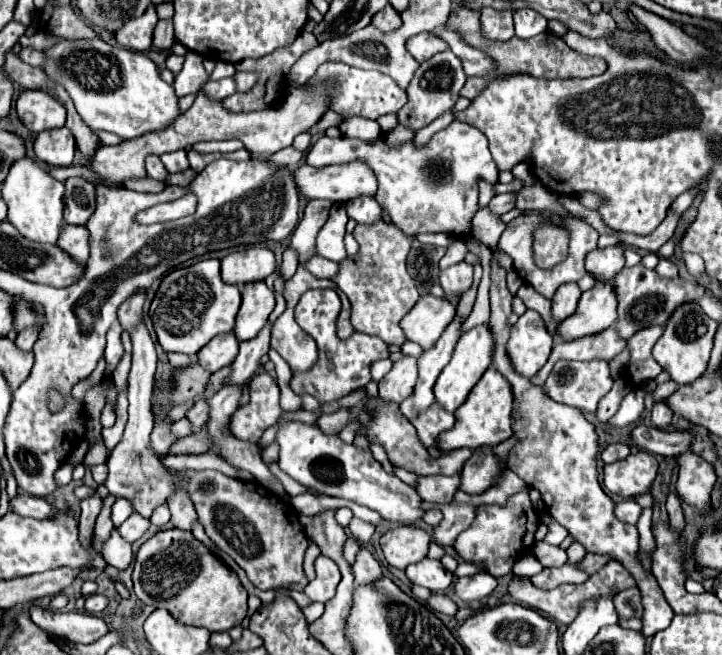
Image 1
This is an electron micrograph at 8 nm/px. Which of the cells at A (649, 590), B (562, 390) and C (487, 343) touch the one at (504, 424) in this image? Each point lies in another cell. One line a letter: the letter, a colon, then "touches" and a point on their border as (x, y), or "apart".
A: touches (504, 378)
B: apart
C: touches (471, 389)

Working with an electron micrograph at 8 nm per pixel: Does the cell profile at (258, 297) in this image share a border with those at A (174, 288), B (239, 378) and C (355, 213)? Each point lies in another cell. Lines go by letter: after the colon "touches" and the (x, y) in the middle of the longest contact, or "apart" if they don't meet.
A: touches (238, 309)
B: touches (256, 335)
C: apart

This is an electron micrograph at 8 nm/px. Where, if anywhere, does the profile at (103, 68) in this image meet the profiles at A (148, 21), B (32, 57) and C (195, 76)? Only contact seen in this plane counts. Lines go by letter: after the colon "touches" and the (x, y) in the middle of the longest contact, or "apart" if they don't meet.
A: touches (131, 48)
B: touches (47, 60)
C: touches (174, 91)

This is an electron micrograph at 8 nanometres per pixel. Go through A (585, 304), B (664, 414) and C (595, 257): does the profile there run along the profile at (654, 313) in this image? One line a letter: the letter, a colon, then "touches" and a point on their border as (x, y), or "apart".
A: touches (616, 301)
B: apart
C: touches (618, 271)

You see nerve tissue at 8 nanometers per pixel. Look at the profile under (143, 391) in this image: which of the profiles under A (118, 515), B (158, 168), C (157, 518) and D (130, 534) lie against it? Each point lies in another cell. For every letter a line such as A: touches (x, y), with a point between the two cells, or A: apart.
A: touches (127, 499)
B: apart
C: touches (154, 507)
D: touches (141, 515)

